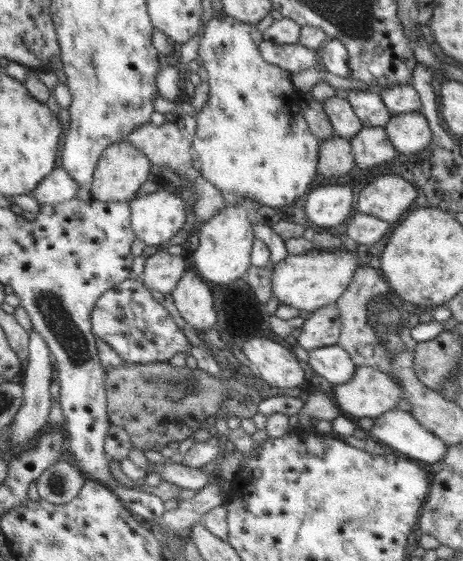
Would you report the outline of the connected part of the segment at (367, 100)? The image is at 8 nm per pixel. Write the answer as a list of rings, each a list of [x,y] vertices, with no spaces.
[[[349,89],[346,98],[353,107],[355,114],[362,122],[362,126],[384,127],[392,117],[382,101],[380,94],[371,91]]]

